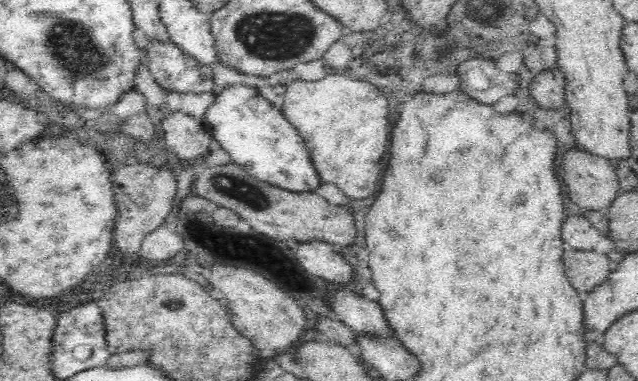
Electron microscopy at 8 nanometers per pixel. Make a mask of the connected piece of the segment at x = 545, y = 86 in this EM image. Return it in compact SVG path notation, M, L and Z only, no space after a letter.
M558 67L543 69L529 83L529 93L545 109L562 109L566 104L564 73Z

